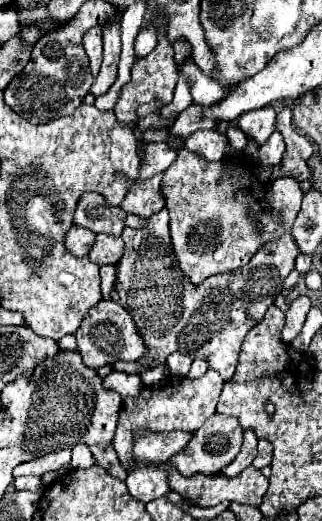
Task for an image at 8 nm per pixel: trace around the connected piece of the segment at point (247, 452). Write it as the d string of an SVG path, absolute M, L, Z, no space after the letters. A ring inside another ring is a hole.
M246 429L246 431L244 431L244 443L242 443L240 453L238 453L236 459L234 459L228 467L224 467L220 473L226 475L226 477L236 477L236 475L240 475L248 465L252 465L252 461L254 461L254 457L256 457L256 443L258 443L256 433L254 433L252 429Z

